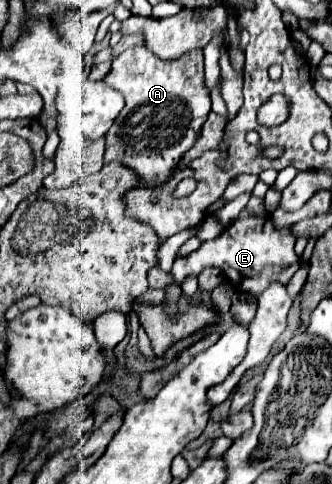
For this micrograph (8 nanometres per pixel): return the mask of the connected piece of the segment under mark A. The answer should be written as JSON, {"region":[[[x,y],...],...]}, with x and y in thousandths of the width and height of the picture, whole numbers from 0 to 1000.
{"region":[[[407,95],[334,128],[334,145],[310,169],[358,186],[377,202],[377,223],[316,277],[316,339],[358,335],[395,347],[419,364],[419,380],[497,376],[557,314],[593,293],[636,227],[636,202],[611,161],[611,107],[581,103],[533,124],[497,128],[437,95]]]}

